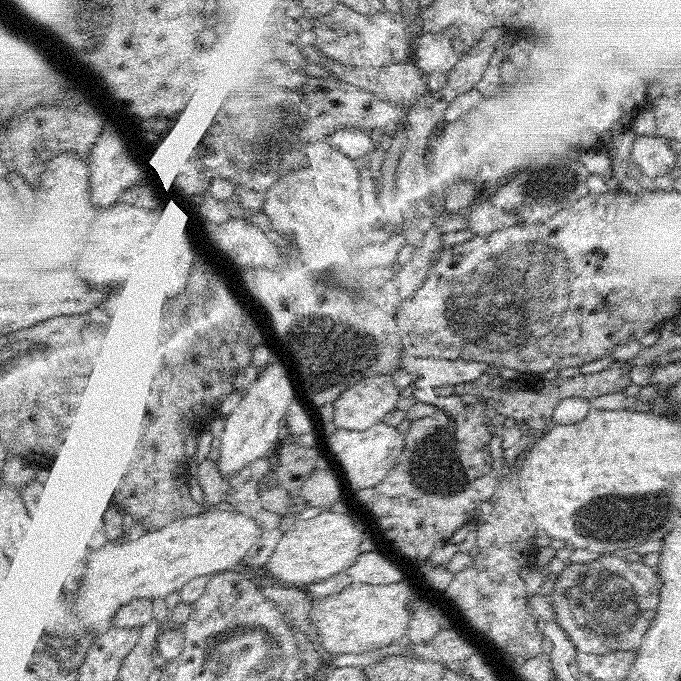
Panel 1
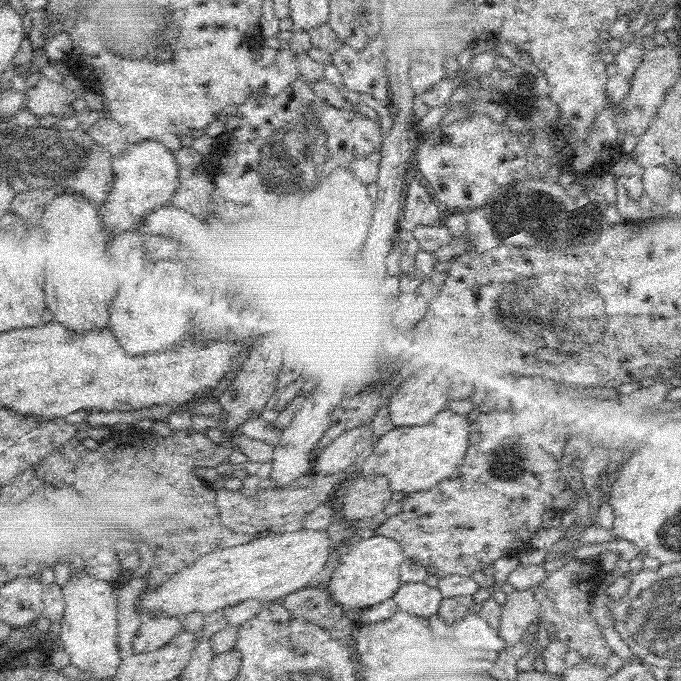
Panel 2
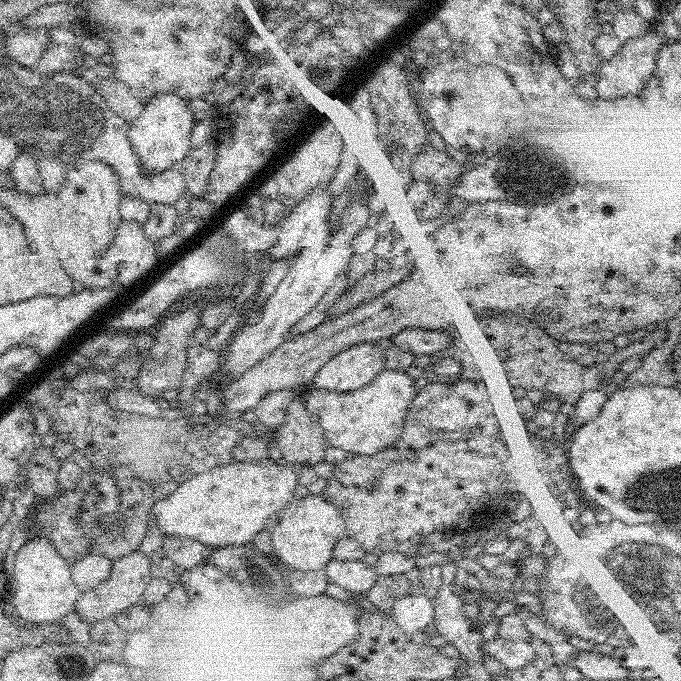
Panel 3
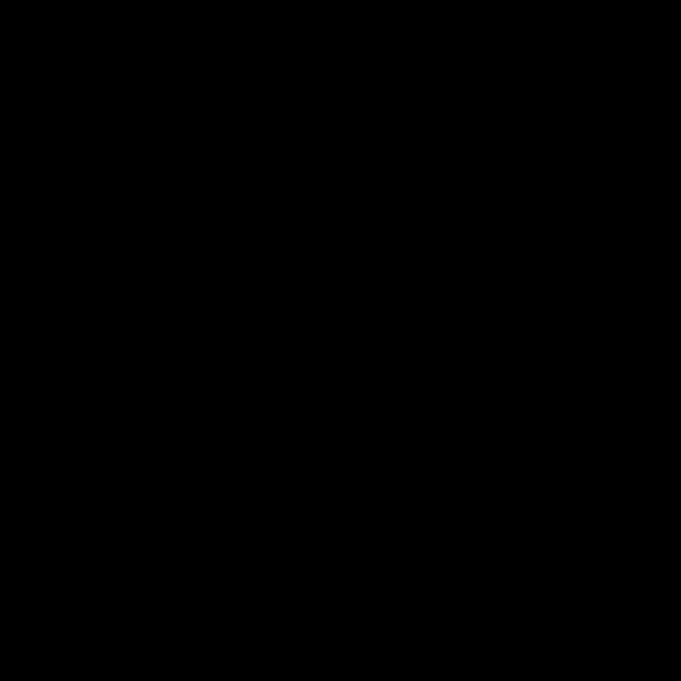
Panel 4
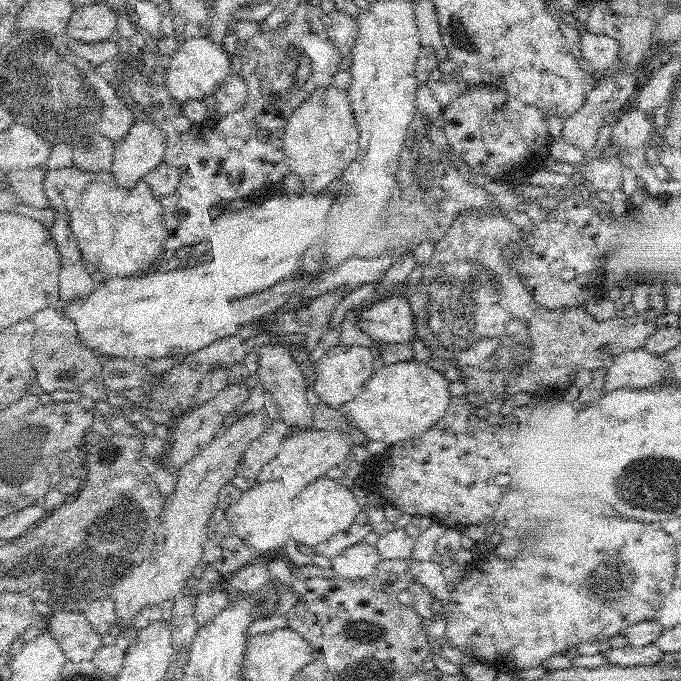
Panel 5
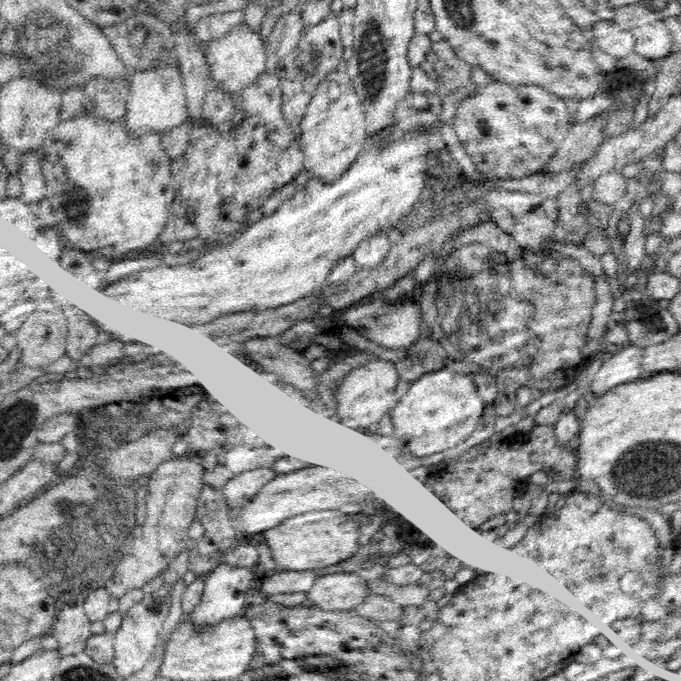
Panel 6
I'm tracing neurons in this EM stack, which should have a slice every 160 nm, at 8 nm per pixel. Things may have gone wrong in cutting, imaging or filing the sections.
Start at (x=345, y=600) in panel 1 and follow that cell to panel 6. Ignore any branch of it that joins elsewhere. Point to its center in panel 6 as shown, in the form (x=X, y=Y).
(x=226, y=652)

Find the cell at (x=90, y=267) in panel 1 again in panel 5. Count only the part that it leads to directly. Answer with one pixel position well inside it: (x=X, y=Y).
(x=122, y=233)

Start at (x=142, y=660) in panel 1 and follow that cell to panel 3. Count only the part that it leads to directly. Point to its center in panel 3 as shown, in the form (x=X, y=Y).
(x=108, y=640)

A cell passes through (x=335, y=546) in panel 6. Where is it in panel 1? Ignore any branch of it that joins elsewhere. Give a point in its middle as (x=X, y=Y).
(x=314, y=549)

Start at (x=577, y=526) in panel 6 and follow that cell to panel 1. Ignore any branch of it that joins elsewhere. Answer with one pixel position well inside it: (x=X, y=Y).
(x=605, y=604)

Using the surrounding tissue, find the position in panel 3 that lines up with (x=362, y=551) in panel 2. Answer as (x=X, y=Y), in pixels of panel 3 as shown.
(x=296, y=511)

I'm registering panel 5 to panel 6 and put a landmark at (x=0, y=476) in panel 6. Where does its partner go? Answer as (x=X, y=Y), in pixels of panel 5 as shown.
(x=12, y=503)

